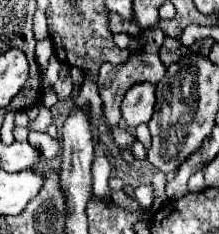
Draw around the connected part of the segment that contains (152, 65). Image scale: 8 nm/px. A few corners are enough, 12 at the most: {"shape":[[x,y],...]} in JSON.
{"shape":[[154,27],[146,47],[122,65],[104,63],[98,93],[108,127],[122,119],[132,85],[156,85],[166,75],[158,57],[166,35]]}

